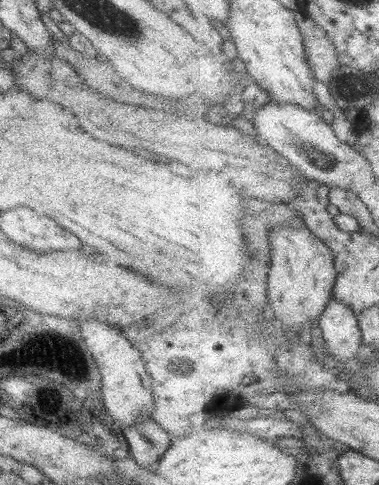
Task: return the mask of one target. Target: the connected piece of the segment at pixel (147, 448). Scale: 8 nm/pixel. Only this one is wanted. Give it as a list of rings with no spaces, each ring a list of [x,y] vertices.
[[[150,418],[135,426],[124,426],[120,431],[128,446],[128,457],[145,469],[159,460],[171,441],[167,433],[155,426]]]

